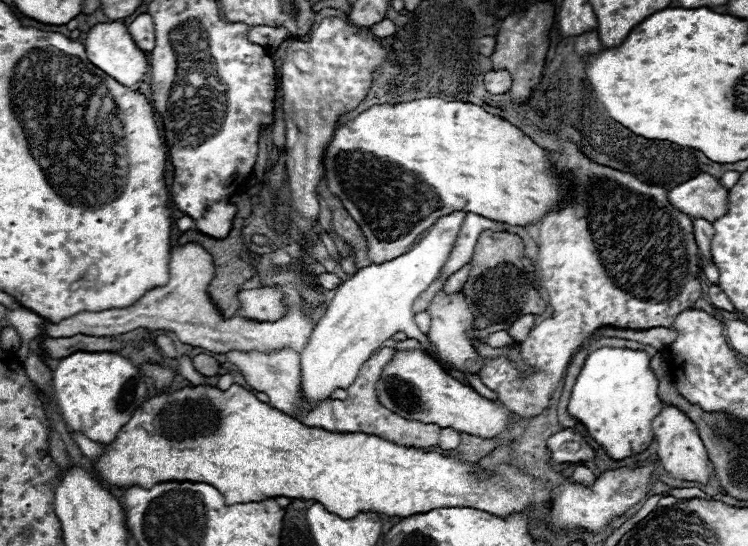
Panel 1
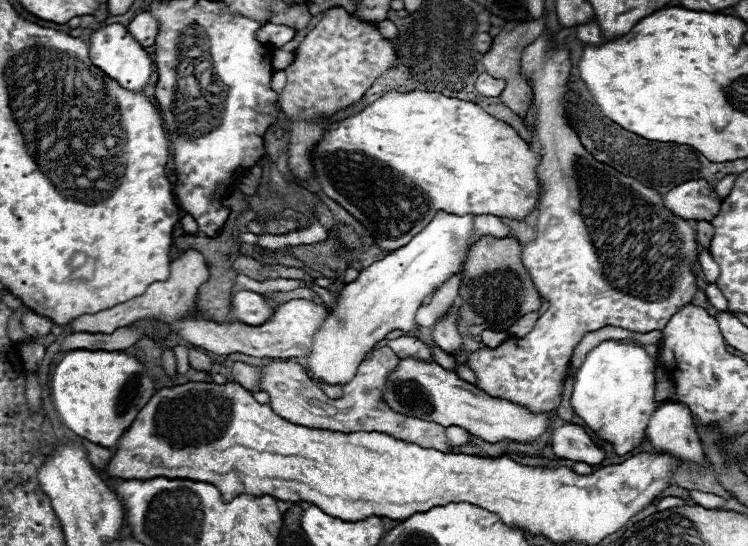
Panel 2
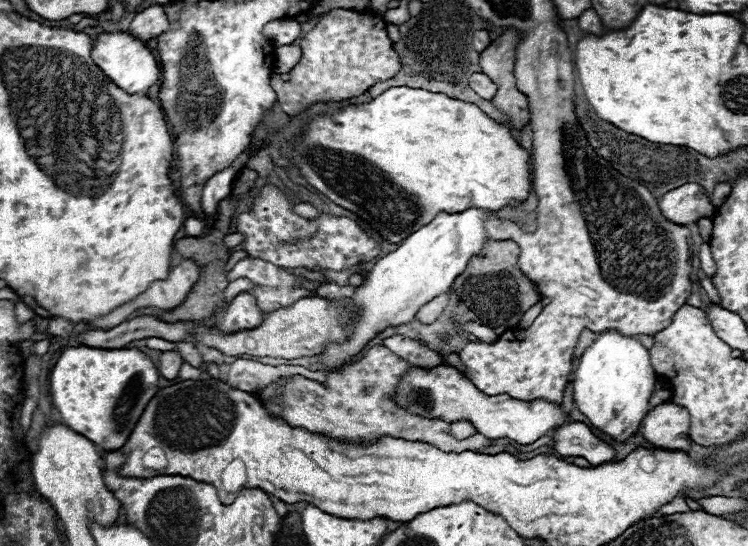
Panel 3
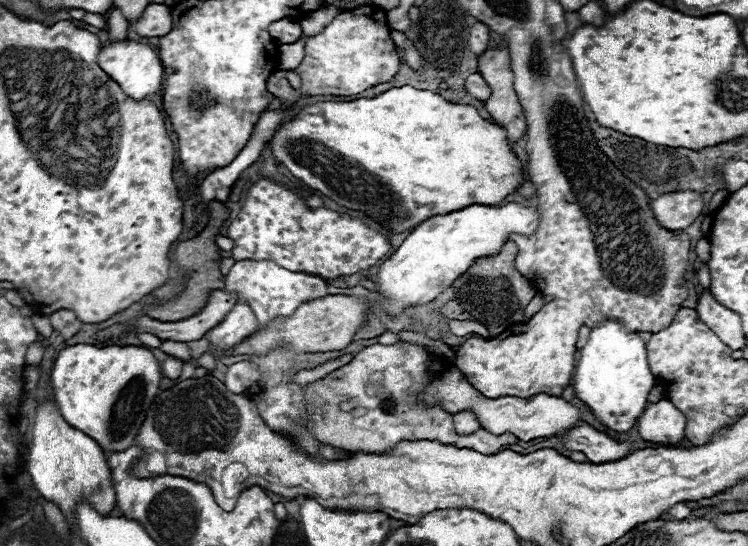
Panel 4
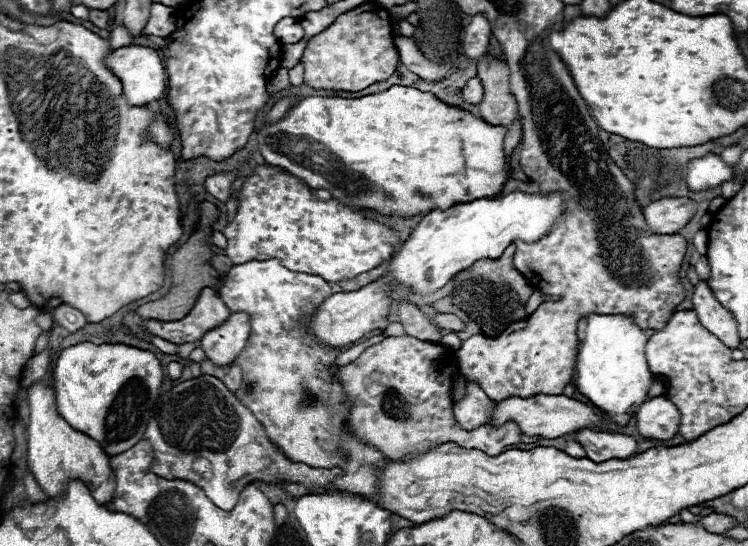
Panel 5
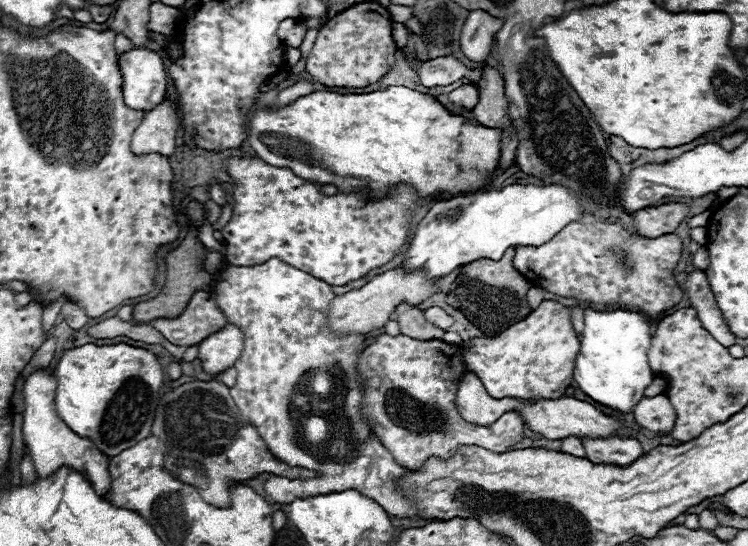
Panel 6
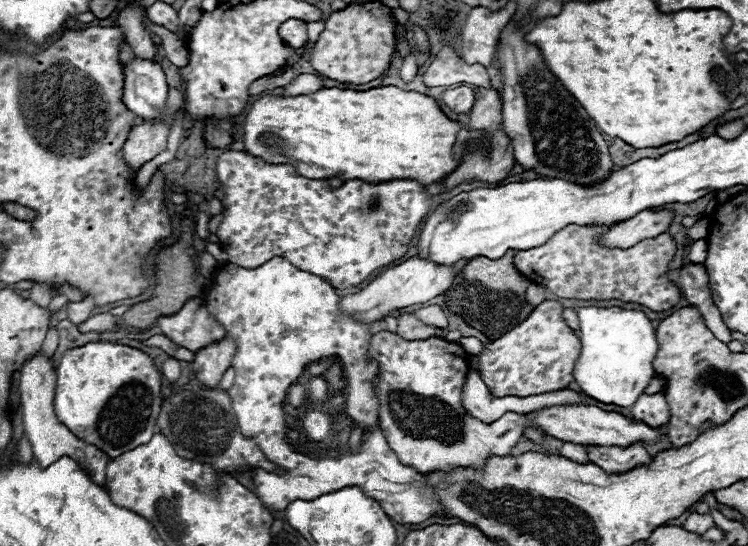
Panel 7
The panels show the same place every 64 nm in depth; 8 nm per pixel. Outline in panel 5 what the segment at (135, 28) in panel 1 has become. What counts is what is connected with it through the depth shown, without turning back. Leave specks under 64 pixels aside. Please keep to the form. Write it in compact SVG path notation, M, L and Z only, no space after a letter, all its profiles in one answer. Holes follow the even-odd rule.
M152 4L150 8L150 20L144 26L144 34L154 36L170 36L176 30L176 10L164 4Z

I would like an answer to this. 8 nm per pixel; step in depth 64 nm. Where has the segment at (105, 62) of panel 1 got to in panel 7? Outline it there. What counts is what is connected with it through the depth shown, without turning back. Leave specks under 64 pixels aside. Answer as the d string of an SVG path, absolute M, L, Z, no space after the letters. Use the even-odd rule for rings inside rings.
M134 60L124 70L124 104L140 120L164 120L168 84L160 64Z

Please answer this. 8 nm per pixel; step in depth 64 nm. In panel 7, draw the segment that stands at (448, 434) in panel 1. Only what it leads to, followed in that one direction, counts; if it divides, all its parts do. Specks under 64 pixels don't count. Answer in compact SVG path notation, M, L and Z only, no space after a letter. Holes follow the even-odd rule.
M476 370L468 372L466 388L462 392L462 404L464 408L480 418L482 422L494 422L506 412L518 412L518 414L528 414L532 410L540 410L546 406L564 406L564 404L582 404L578 392L574 390L556 390L556 392L546 392L546 394L536 394L528 398L516 398L516 396L502 396L496 398L490 394L488 386L480 378Z

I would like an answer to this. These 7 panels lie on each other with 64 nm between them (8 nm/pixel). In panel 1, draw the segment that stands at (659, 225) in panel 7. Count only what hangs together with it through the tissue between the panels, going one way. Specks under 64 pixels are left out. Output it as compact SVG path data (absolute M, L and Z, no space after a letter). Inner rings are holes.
M702 172L670 190L668 198L676 210L682 210L690 218L706 218L708 222L714 222L726 214L728 190L724 190L714 176Z

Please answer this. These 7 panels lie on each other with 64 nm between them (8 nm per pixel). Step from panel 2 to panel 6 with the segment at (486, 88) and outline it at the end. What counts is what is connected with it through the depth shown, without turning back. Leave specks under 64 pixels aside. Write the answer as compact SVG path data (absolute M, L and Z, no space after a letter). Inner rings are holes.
M464 84L464 86L456 88L456 90L452 90L448 94L448 100L452 104L464 106L466 110L472 110L476 106L476 102L478 102L478 88L476 88L476 84Z

